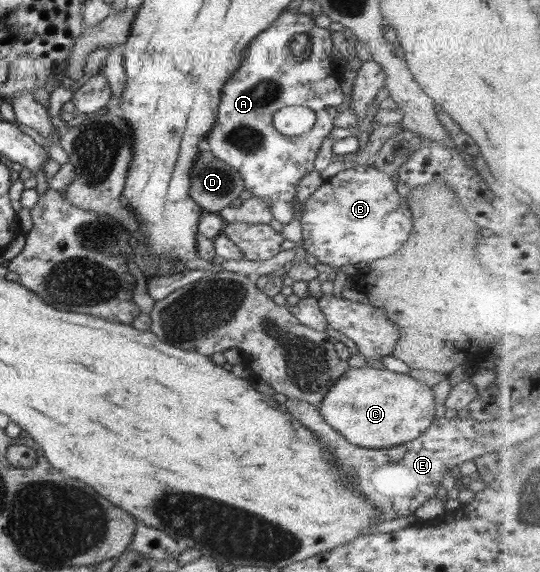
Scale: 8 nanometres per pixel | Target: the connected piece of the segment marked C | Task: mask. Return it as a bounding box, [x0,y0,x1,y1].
[317,368,436,448]

